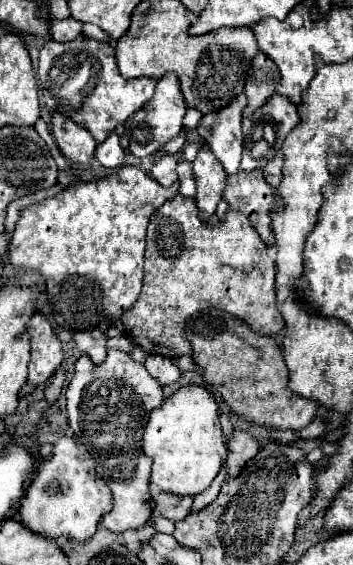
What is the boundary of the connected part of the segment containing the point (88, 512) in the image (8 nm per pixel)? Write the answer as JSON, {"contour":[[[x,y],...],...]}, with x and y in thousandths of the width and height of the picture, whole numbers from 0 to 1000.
{"contour":[[[176,772],[153,786],[147,811],[119,818],[102,832],[57,896],[57,920],[96,942],[130,945],[142,952],[187,949],[210,956],[249,956],[266,949],[278,924],[323,892],[306,857],[255,842],[255,800],[238,789],[221,789],[210,775]]]}

